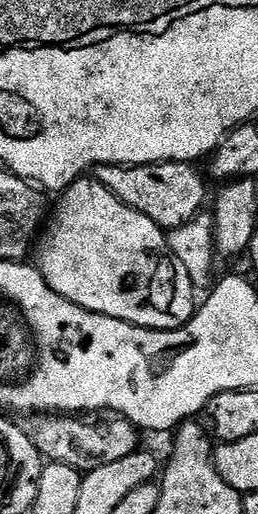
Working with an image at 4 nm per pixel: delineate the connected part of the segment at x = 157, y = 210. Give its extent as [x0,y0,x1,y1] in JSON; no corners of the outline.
[92,160,207,230]

